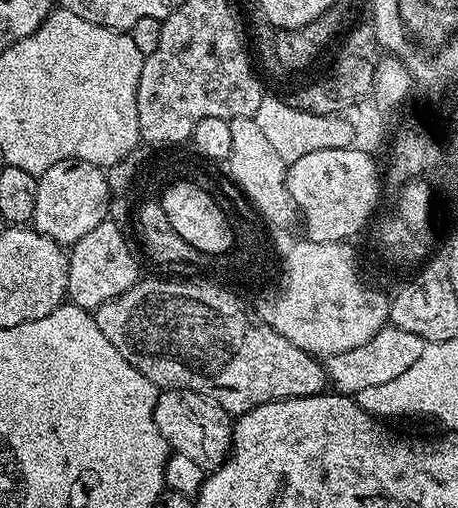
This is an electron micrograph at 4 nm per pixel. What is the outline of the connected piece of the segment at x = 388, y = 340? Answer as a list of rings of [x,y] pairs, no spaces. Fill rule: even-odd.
[[[387,326],[364,342],[364,346],[356,346],[356,350],[344,350],[344,354],[329,357],[324,364],[326,375],[339,393],[353,394],[368,390],[368,386],[381,386],[383,382],[392,382],[392,378],[400,378],[400,374],[409,370],[416,363],[416,358],[424,354],[426,345],[426,341],[416,338],[416,334],[408,334],[408,330]]]

